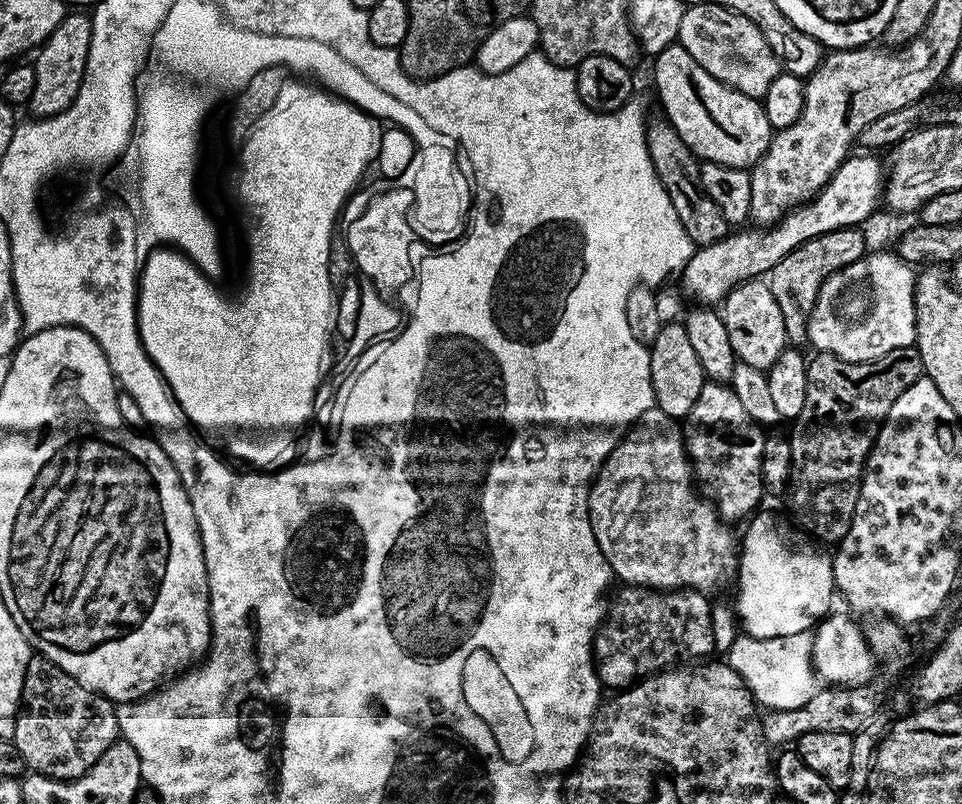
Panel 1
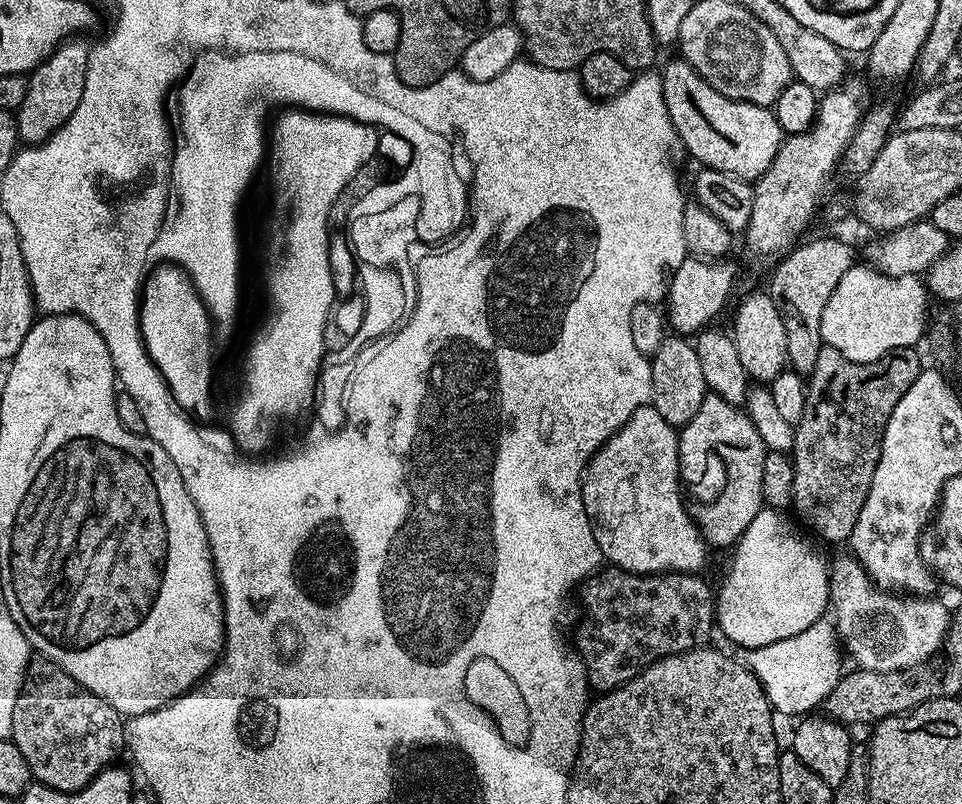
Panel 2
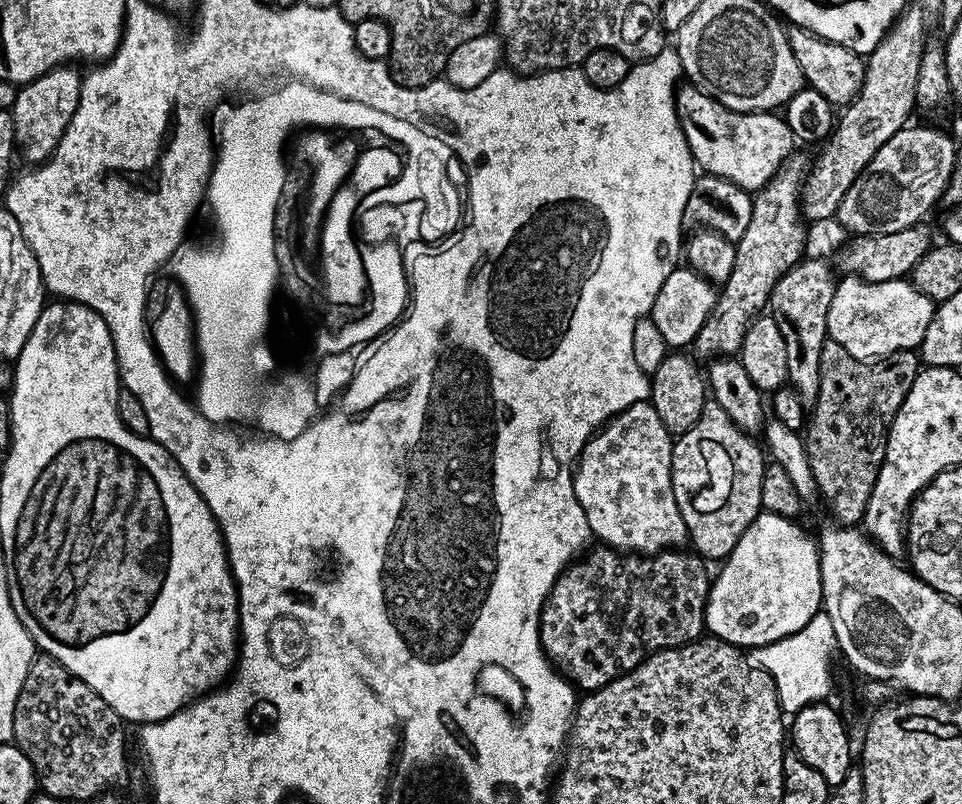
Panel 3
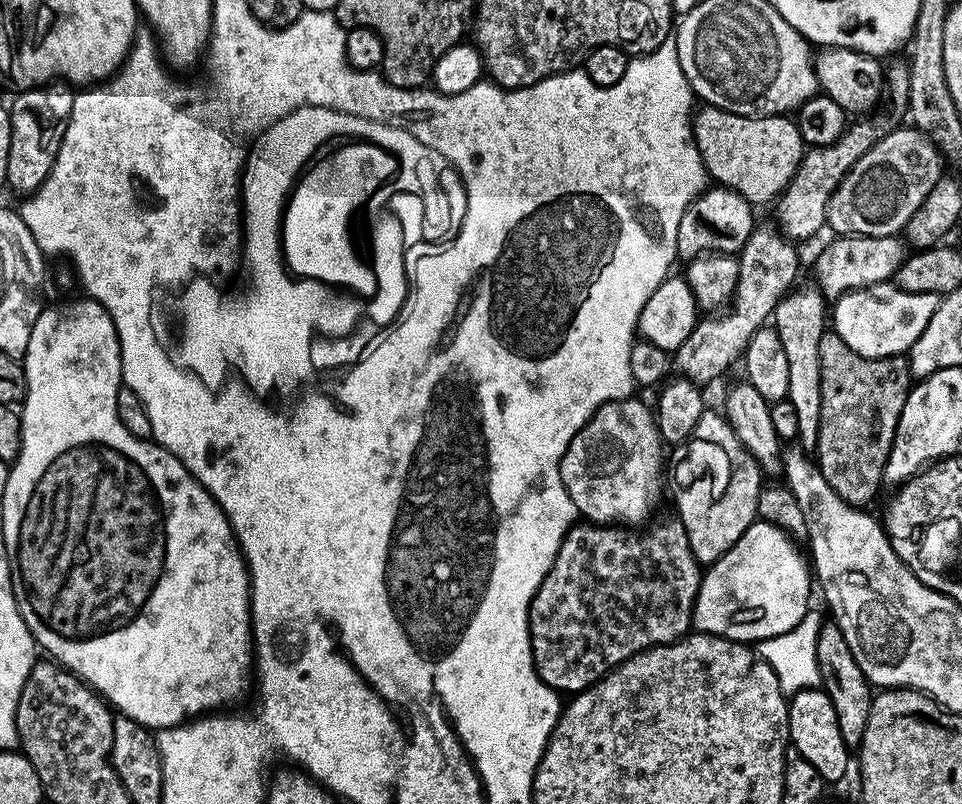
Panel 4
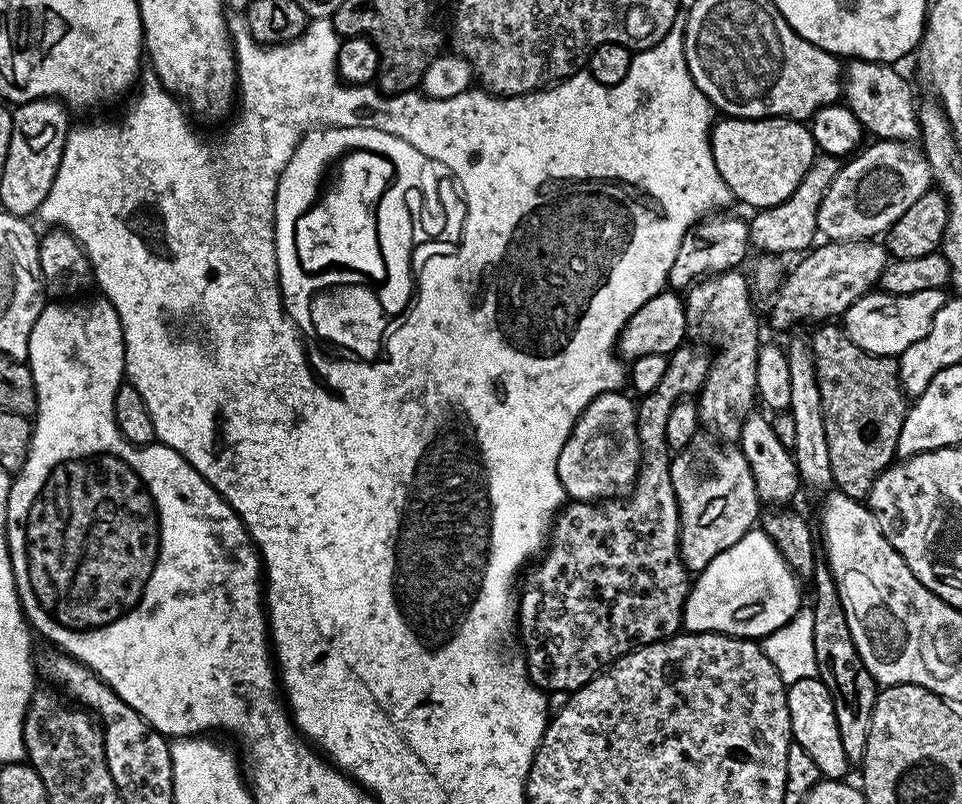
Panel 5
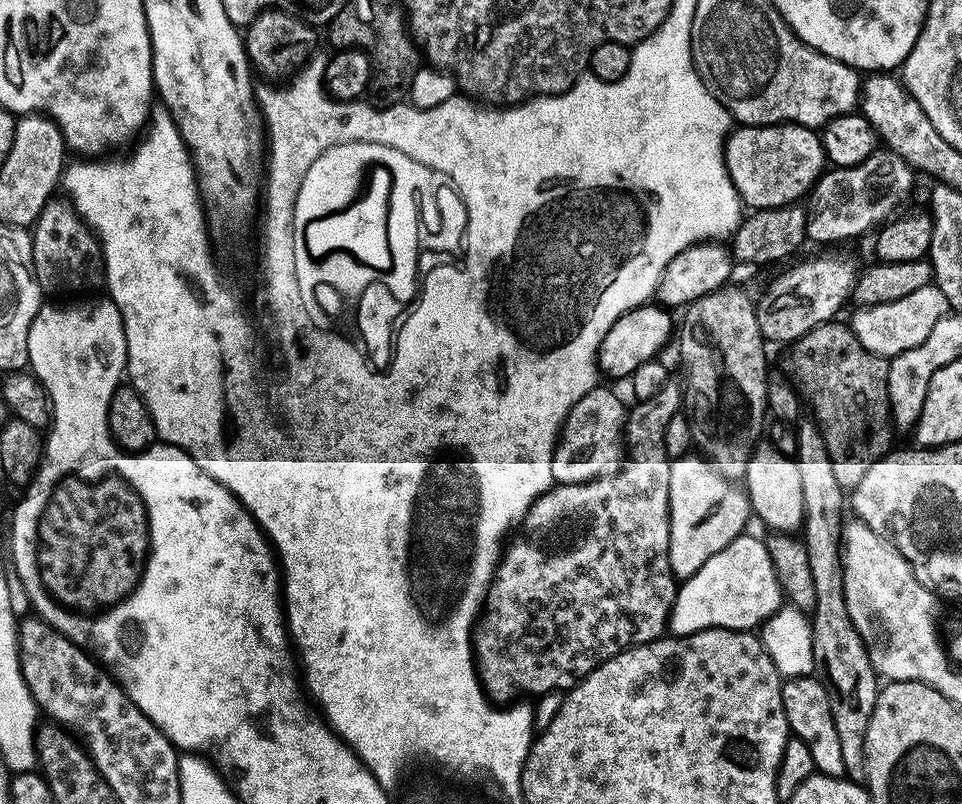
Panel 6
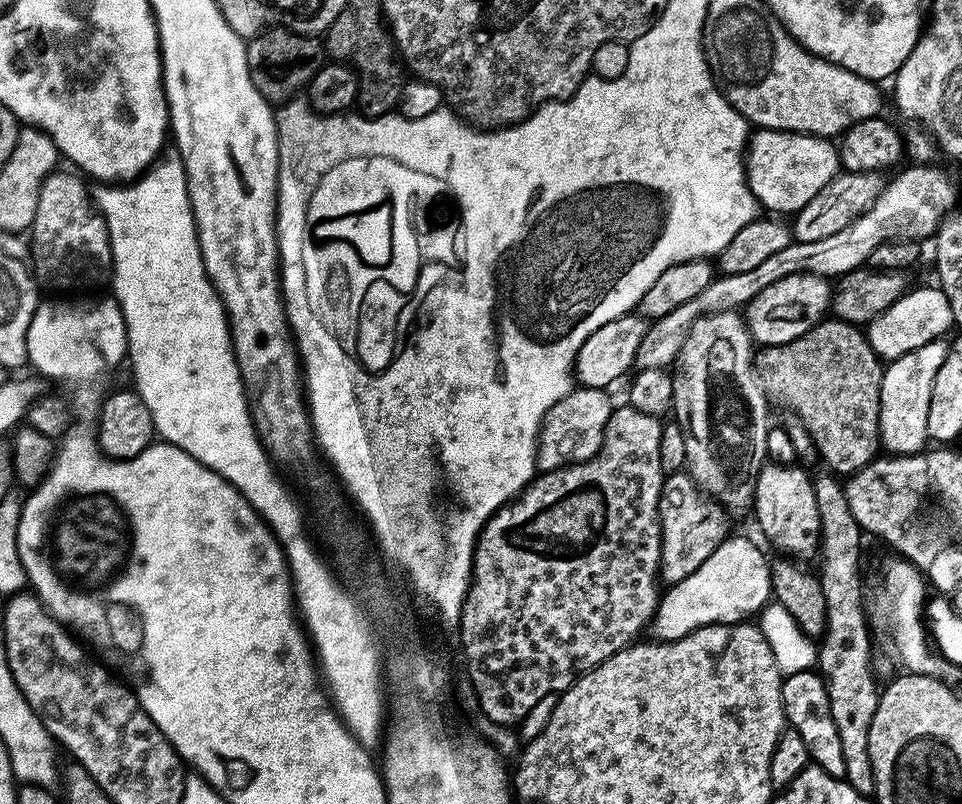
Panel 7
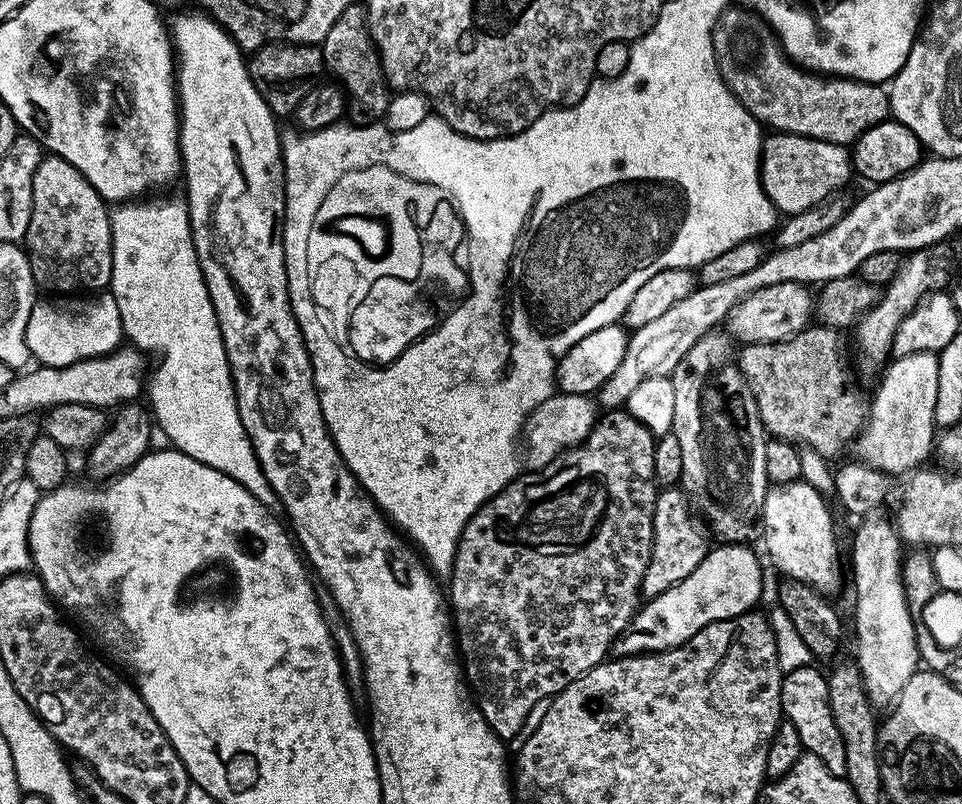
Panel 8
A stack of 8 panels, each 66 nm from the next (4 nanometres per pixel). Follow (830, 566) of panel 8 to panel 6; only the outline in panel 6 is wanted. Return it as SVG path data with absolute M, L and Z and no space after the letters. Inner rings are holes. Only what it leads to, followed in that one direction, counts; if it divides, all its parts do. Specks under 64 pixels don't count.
M771 446L757 447L742 477L743 487L748 494L751 511L760 515L762 523L772 532L801 531L804 523L804 502L802 500L802 477L798 474L795 459L784 456Z

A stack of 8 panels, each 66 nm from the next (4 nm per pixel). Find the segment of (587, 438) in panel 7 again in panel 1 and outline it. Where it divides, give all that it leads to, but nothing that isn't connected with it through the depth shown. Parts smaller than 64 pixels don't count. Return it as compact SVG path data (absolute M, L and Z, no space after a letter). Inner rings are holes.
M654 406L650 410L646 410L646 414L640 417L638 423L627 429L613 444L611 454L604 459L599 472L596 473L596 479L592 481L592 486L588 490L588 517L590 518L590 526L594 530L594 538L602 550L602 554L610 562L613 573L619 579L620 576L624 579L623 583L625 585L637 588L655 588L657 590L679 590L682 588L709 590L708 588L714 587L719 582L720 576L727 574L728 567L731 564L733 567L734 552L732 556L732 536L728 533L729 525L720 519L720 514L715 507L694 487L694 473L688 458L688 450L681 425L658 407Z

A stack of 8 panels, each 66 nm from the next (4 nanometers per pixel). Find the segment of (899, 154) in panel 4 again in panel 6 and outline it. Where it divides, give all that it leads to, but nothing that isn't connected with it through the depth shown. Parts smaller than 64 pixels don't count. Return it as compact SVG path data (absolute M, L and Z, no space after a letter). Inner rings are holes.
M878 150L858 166L833 167L825 171L817 180L809 197L811 200L810 206L807 205L806 208L808 213L806 238L811 243L814 241L818 244L836 244L839 240L852 240L863 232L871 233L877 226L883 225L897 211L895 208L911 194L912 176L914 177L914 169L901 156L887 150Z

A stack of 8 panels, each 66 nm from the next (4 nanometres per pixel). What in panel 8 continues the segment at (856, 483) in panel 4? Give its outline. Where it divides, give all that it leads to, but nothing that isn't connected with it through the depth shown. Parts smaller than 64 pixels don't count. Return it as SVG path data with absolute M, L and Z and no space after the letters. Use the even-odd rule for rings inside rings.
M809 326L788 340L745 344L739 349L740 369L753 396L756 397L756 409L769 437L791 440L797 445L806 444L812 446L818 454L833 458L859 436L860 429L864 427L868 418L870 396L852 381L848 352L844 349L844 340L840 336L843 335L835 328Z

